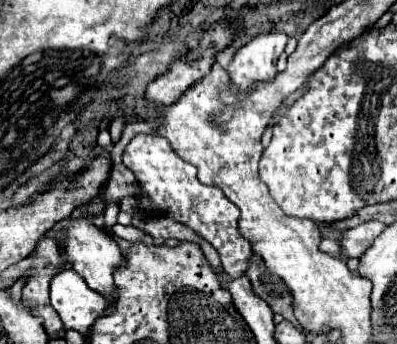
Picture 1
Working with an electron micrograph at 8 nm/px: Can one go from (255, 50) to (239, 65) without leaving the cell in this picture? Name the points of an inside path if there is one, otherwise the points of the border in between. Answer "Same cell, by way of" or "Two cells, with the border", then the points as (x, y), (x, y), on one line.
Same cell, by way of (243, 57)

